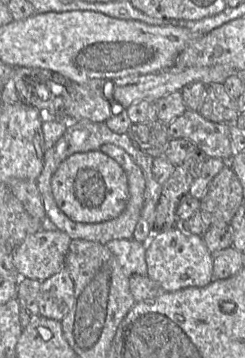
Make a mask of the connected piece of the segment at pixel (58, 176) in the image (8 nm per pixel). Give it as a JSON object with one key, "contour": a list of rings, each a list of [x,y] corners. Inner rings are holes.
{"contour":[[[100,150],[75,153],[66,158],[51,179],[53,197],[71,220],[99,223],[119,216],[129,199],[128,179],[123,168]]]}

